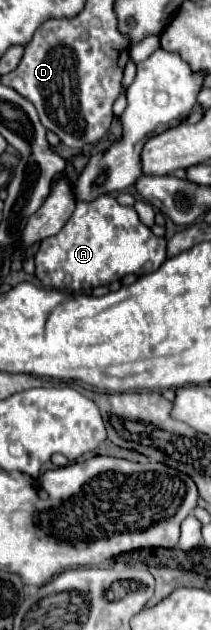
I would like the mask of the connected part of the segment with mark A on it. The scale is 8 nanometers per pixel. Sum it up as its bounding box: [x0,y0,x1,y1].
[36,195,166,293]

